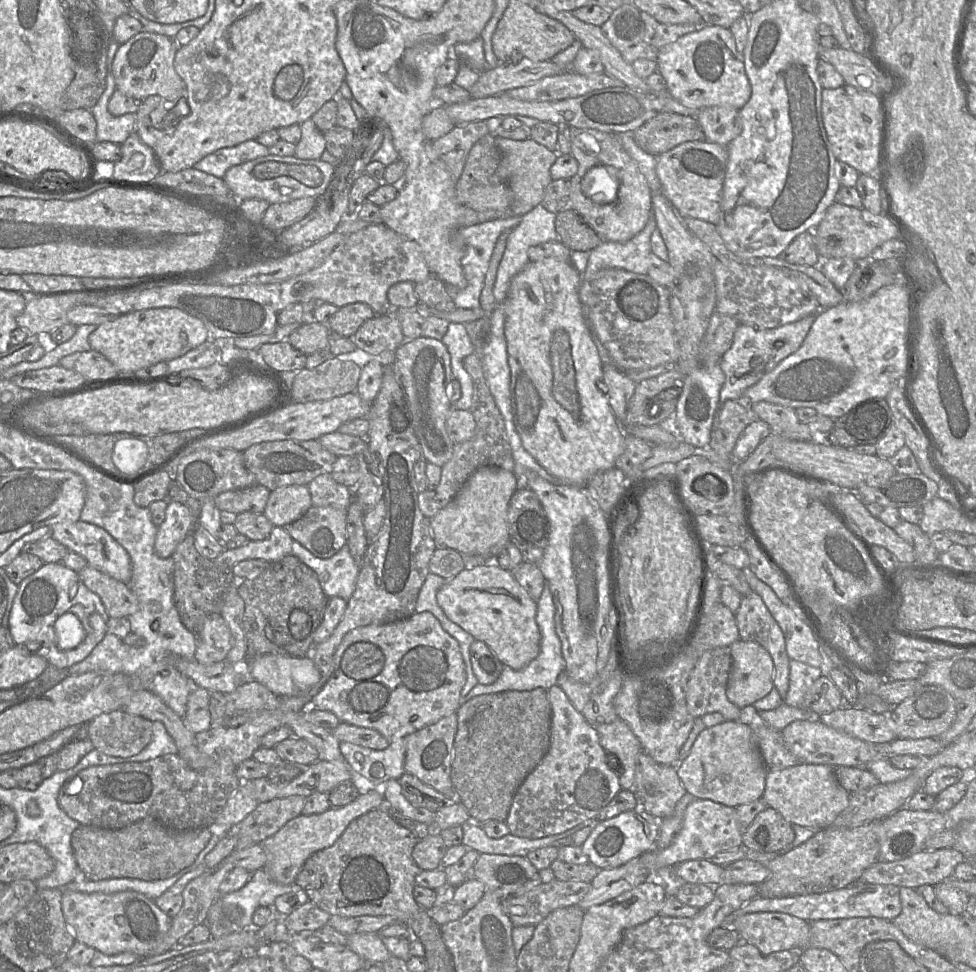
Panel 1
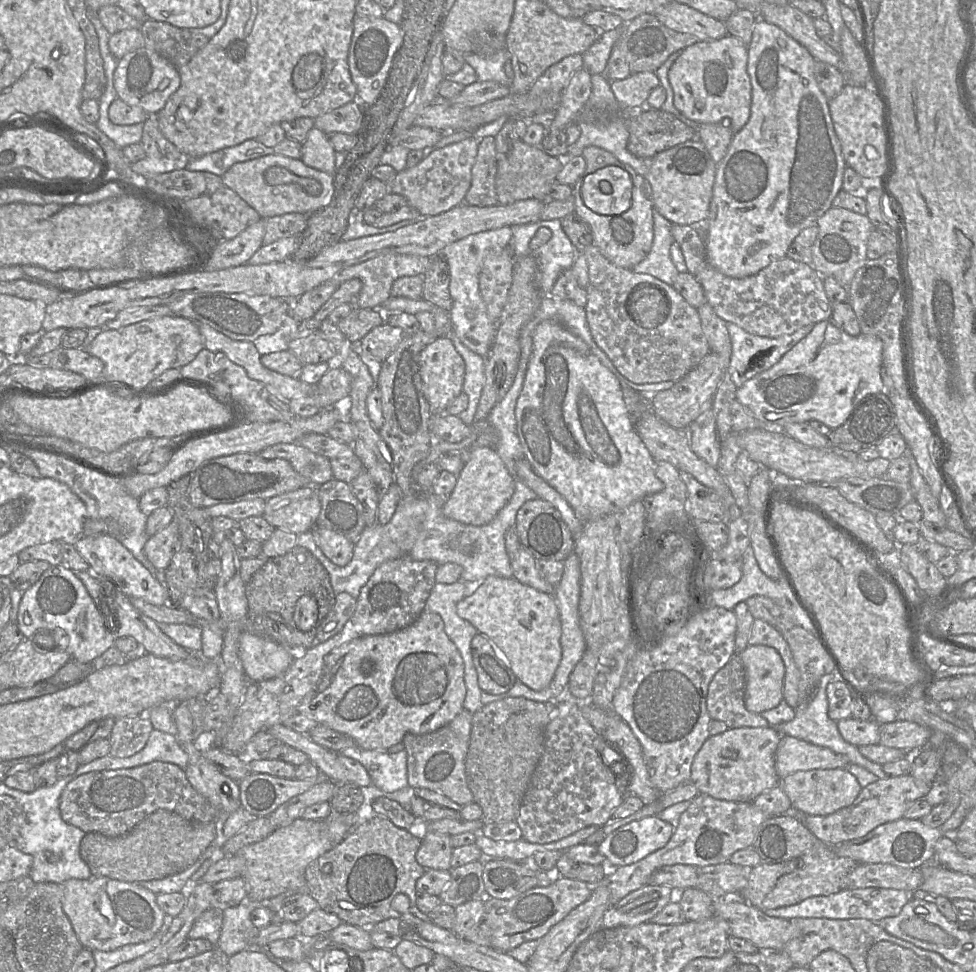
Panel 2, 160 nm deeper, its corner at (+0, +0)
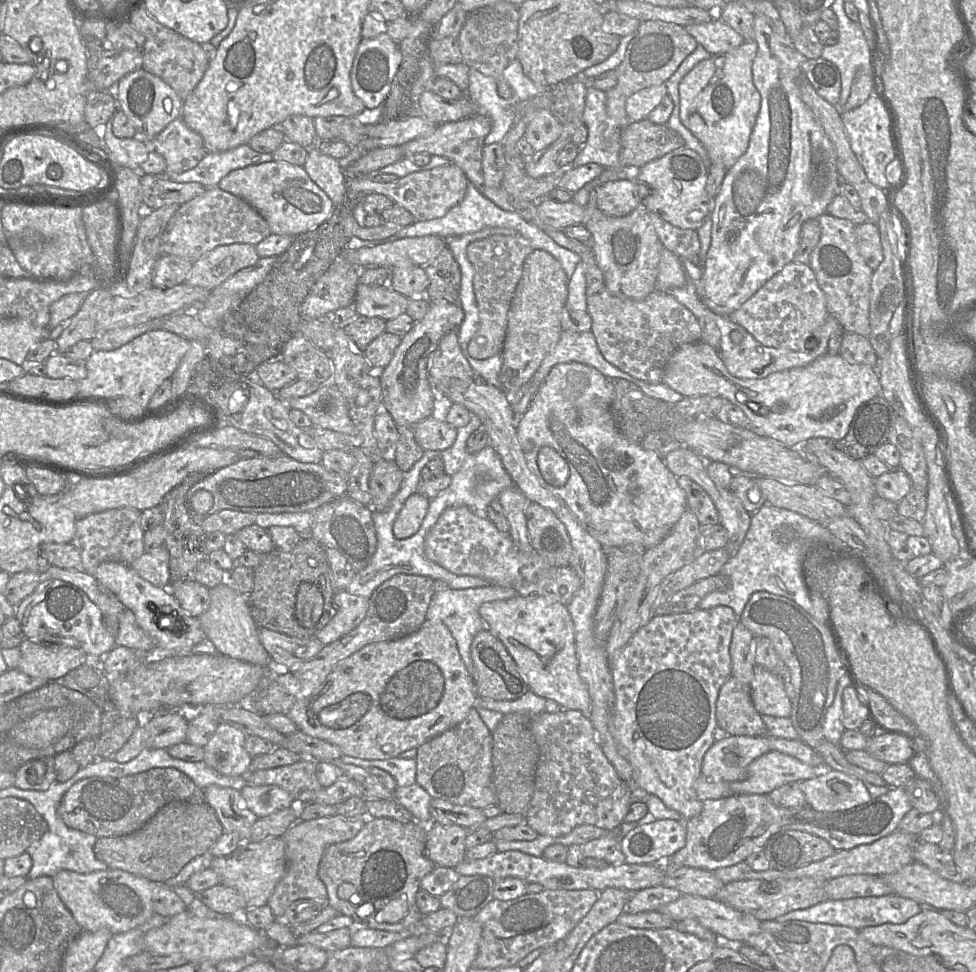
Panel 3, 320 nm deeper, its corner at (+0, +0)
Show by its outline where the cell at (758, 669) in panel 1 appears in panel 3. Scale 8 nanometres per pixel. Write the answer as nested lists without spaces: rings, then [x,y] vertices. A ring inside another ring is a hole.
[[[755,666],[750,691],[753,705],[761,716],[790,717],[792,703],[781,677],[763,667]]]

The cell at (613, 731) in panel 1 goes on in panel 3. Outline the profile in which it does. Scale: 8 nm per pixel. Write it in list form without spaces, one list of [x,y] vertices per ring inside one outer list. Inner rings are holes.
[[[517,595],[483,603],[479,614],[488,629],[504,644],[532,692],[559,708],[589,715],[591,699],[578,672],[575,629],[565,605],[543,597]]]

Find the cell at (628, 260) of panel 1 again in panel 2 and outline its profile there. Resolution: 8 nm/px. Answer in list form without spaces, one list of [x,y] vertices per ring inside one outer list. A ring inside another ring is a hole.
[[[653,208],[653,243],[648,255],[632,270],[637,273],[648,274],[665,282],[673,284],[679,271],[673,264],[670,248],[675,241],[671,234],[671,223]]]

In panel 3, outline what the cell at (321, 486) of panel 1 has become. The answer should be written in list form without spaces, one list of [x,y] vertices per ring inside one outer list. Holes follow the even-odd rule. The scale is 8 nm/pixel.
[[[347,495],[326,503],[315,510],[311,537],[325,548],[338,550],[351,564],[355,573],[359,573],[368,566],[377,547],[373,510]]]

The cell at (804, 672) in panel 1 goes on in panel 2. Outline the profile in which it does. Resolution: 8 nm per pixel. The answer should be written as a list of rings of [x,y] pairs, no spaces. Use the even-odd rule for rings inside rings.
[[[835,670],[832,673],[823,676],[820,681],[816,696],[808,703],[802,703],[795,709],[795,717],[793,718],[793,720],[782,723],[774,728],[776,728],[778,733],[780,733],[780,735],[782,736],[792,736],[817,746],[829,748],[835,753],[845,755],[848,757],[851,764],[856,764],[867,769],[880,779],[889,777],[884,772],[882,765],[867,759],[860,753],[857,746],[845,741],[838,730],[837,722],[829,718],[826,687],[831,682],[840,681],[844,682],[844,678],[842,677],[842,675],[836,673]]]

